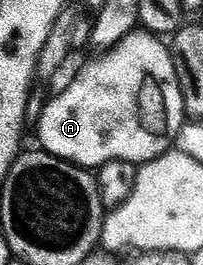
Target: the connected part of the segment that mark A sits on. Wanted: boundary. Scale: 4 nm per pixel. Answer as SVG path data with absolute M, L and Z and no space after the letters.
M135 29L124 40L113 47L97 54L97 59L92 59L76 75L76 80L65 89L61 95L56 95L44 107L44 112L40 115L40 143L39 146L45 151L49 151L54 157L65 159L67 163L77 163L85 169L98 169L103 163L110 161L130 161L137 165L143 165L162 157L167 151L173 150L176 145L176 138L179 131L186 124L184 114L184 102L182 101L182 89L176 76L176 66L172 60L172 53L167 42L161 41L155 34L151 34L144 29Z

